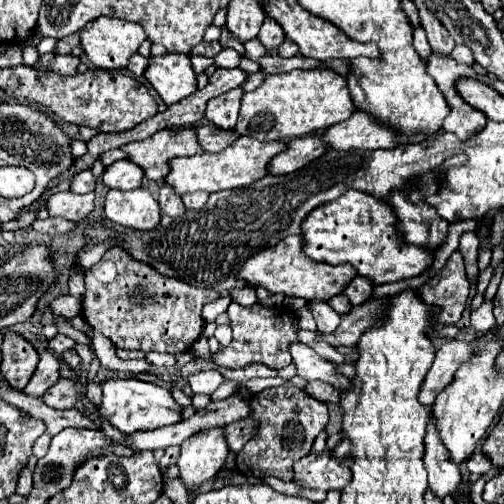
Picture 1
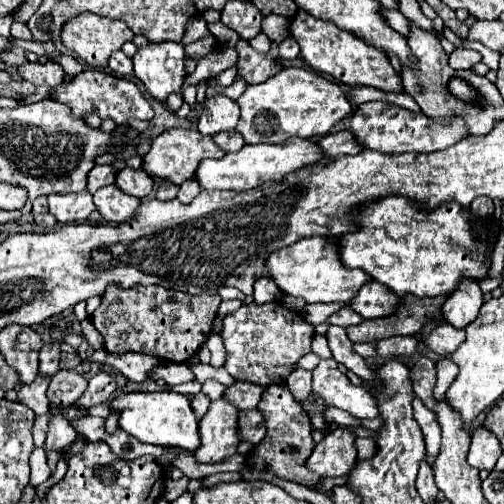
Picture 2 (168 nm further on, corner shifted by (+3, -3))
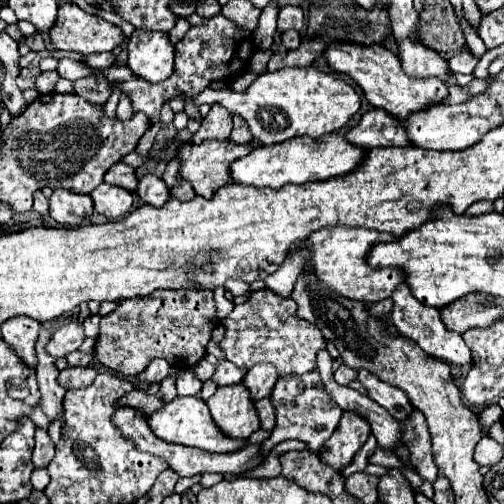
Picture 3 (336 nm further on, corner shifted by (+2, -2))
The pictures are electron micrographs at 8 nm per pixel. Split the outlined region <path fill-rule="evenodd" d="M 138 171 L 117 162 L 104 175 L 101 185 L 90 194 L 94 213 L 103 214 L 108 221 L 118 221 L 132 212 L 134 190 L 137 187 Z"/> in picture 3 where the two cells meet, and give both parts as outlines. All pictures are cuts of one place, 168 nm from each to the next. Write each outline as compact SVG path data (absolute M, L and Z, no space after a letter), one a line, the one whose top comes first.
M120 161L107 170L103 181L106 184L121 186L124 190L130 190L134 193L135 187L137 187L137 179L138 171Z
M101 183L90 194L93 200L94 213L103 214L108 221L118 221L132 212L134 193L121 186Z

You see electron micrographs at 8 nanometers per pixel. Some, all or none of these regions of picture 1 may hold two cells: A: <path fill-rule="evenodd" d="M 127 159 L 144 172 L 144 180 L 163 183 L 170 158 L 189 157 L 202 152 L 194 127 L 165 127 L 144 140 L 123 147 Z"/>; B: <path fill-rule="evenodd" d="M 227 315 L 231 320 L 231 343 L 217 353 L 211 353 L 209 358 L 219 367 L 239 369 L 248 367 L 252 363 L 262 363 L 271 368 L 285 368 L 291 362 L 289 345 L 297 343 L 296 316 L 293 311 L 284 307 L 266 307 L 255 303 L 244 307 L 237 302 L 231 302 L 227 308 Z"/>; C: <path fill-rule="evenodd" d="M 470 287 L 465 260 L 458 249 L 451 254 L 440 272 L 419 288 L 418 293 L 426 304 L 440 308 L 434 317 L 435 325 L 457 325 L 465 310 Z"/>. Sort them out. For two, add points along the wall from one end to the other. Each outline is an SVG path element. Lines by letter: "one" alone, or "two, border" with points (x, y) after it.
A: one
B: one
C: one

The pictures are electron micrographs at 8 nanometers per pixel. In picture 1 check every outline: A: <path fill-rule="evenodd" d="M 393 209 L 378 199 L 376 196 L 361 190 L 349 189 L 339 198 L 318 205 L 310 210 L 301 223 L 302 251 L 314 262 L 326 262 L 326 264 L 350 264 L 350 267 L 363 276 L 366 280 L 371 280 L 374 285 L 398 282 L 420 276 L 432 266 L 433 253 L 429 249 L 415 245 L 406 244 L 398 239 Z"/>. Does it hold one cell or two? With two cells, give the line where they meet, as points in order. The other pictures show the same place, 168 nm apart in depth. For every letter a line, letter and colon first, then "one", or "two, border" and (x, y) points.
A: one

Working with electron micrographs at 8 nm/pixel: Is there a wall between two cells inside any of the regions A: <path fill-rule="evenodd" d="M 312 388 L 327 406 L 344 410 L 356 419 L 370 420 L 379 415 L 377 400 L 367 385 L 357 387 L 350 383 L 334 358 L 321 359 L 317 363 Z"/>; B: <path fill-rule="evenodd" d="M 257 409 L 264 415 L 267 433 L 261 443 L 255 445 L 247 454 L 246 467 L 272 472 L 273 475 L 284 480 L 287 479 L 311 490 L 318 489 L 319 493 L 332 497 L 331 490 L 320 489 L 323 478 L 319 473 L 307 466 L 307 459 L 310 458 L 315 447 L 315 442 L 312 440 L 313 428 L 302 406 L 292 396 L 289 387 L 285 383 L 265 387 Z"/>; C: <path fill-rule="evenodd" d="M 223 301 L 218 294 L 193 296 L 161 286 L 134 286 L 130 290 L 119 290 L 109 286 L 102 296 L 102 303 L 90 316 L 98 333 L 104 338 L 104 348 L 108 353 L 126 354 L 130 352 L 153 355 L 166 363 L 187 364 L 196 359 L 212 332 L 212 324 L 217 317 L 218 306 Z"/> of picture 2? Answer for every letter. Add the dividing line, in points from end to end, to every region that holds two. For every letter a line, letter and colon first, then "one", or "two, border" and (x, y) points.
A: one
B: one
C: one

